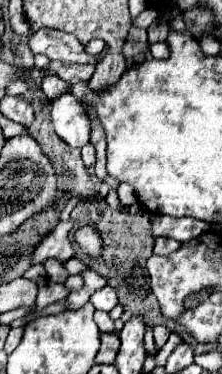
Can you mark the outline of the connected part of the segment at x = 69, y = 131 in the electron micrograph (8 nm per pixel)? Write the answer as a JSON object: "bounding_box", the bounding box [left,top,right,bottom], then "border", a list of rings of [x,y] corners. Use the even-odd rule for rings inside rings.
{"bounding_box":[52,94,90,148],"border":[[[62,94],[52,102],[52,124],[56,134],[72,148],[82,148],[90,140],[90,122],[72,94]]]}

